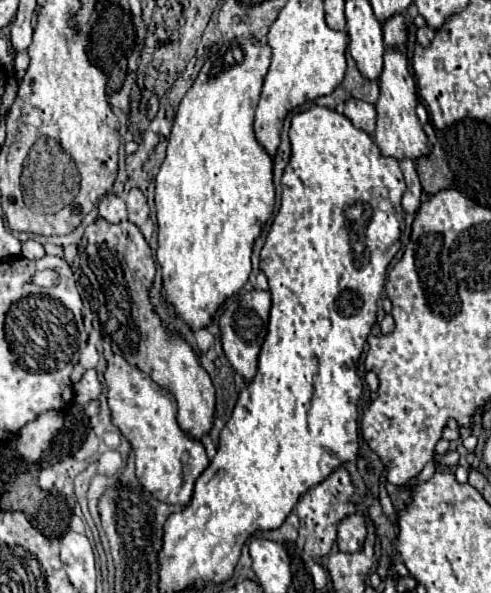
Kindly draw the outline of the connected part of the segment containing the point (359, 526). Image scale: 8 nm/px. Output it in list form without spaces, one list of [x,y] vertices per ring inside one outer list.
[[[352,513],[338,523],[338,547],[344,553],[356,553],[366,539],[366,519],[360,513]]]

